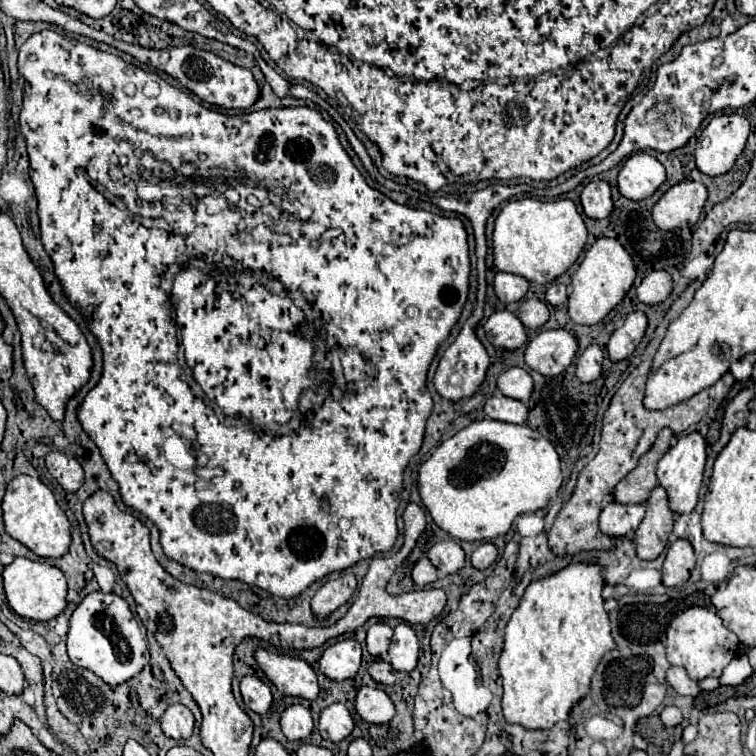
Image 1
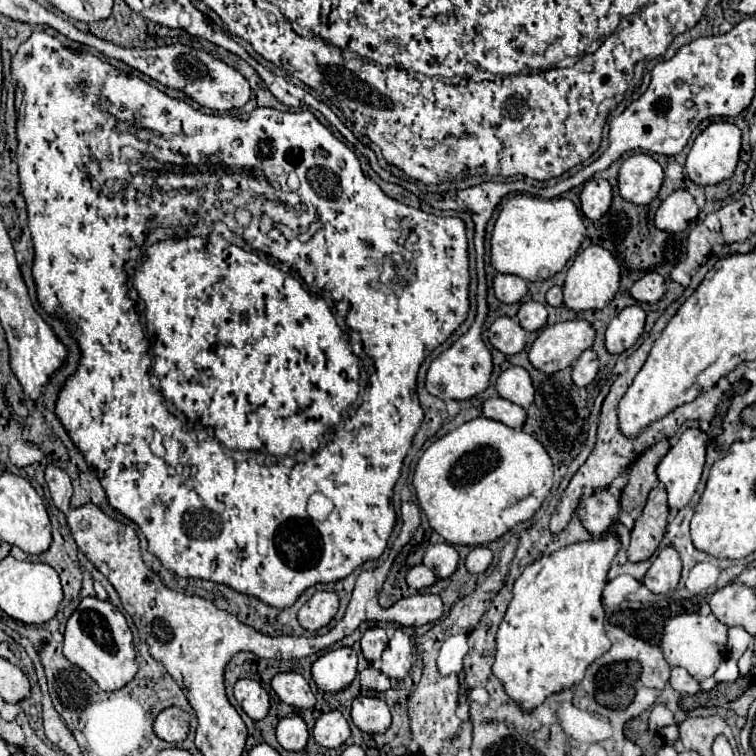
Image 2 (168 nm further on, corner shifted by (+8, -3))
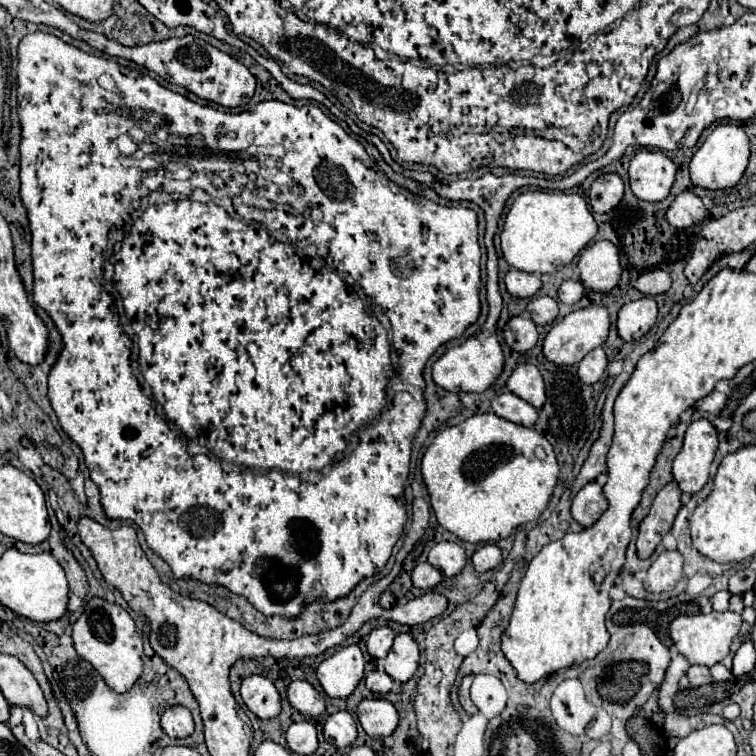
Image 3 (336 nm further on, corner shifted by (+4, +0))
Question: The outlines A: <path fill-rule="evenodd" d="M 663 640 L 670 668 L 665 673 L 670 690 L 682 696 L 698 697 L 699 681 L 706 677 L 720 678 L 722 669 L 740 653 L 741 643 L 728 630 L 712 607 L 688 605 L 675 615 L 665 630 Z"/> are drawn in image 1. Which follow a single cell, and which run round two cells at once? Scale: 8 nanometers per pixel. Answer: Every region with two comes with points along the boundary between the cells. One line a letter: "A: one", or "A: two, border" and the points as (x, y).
A: two, border (670, 665), (681, 665), (691, 678), (698, 681)

